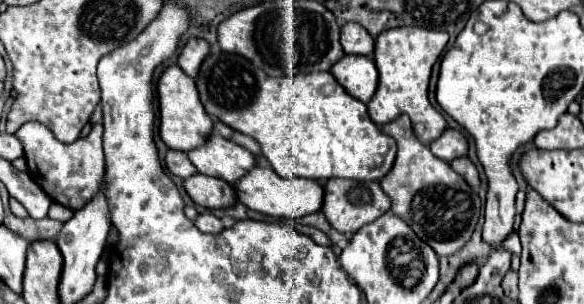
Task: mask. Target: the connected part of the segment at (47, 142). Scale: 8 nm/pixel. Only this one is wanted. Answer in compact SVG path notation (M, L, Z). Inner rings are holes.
M26 123L16 137L24 145L24 155L32 179L62 207L70 211L80 211L96 193L100 191L100 181L104 177L104 153L102 153L102 123L94 123L86 139L76 143L58 143L48 127L40 123Z

